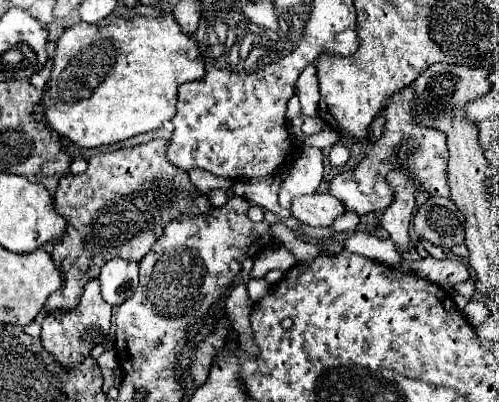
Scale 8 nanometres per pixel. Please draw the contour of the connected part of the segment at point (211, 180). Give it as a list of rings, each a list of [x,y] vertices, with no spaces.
[[[191,170],[189,172],[189,176],[191,176],[191,180],[193,180],[193,184],[203,192],[203,194],[209,194],[211,190],[217,190],[217,188],[231,188],[233,186],[233,180],[223,180],[223,178],[219,178],[219,176],[213,176],[213,174],[209,174],[209,172],[203,172],[203,170]]]

